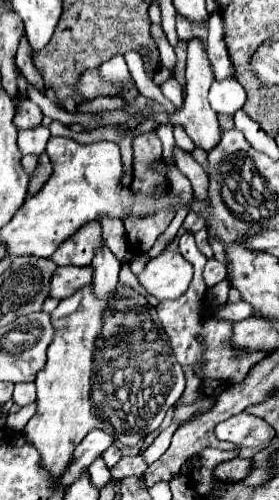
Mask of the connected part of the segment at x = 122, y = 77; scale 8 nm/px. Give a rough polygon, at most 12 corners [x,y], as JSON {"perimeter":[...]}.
{"perimeter":[[115,55],[99,67],[103,79],[123,85],[125,99],[139,93],[123,55]]}

